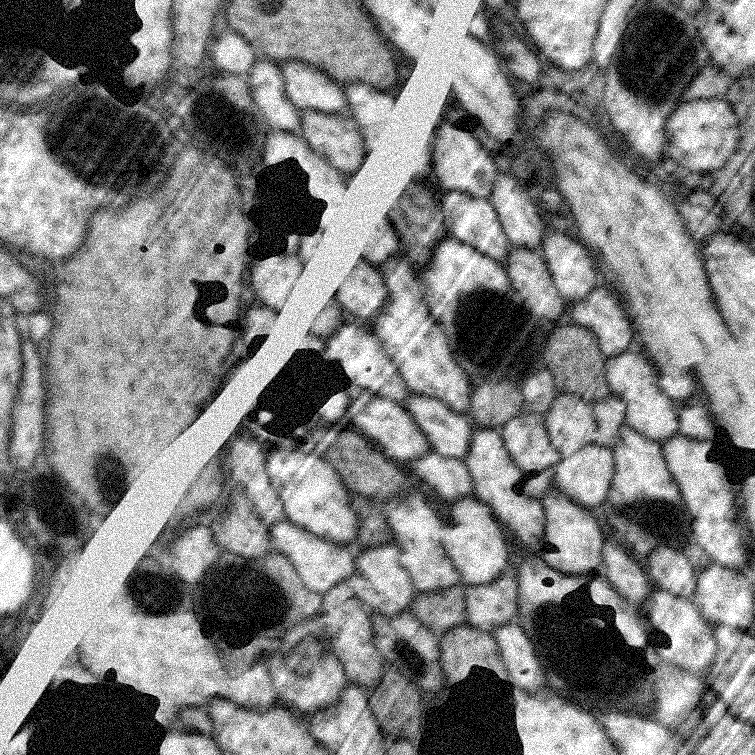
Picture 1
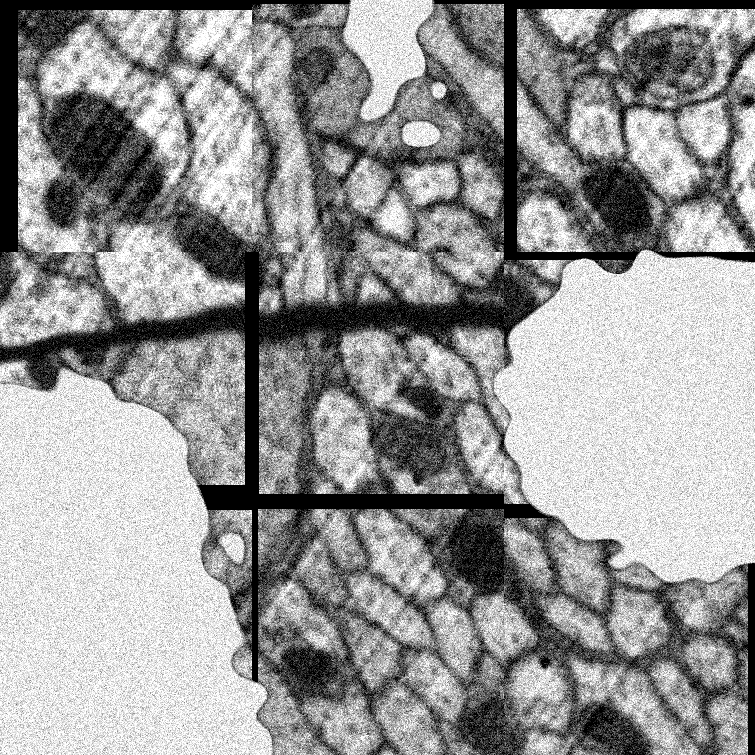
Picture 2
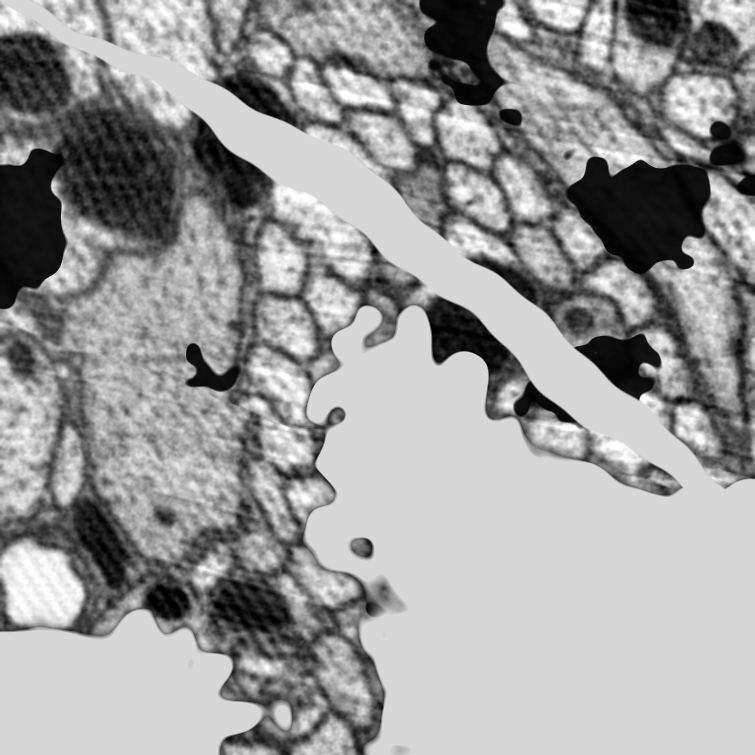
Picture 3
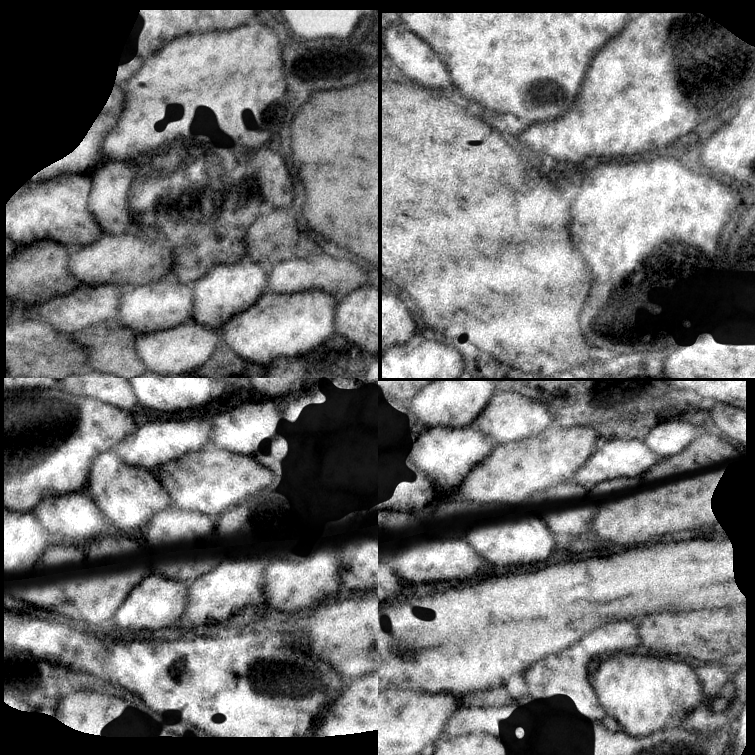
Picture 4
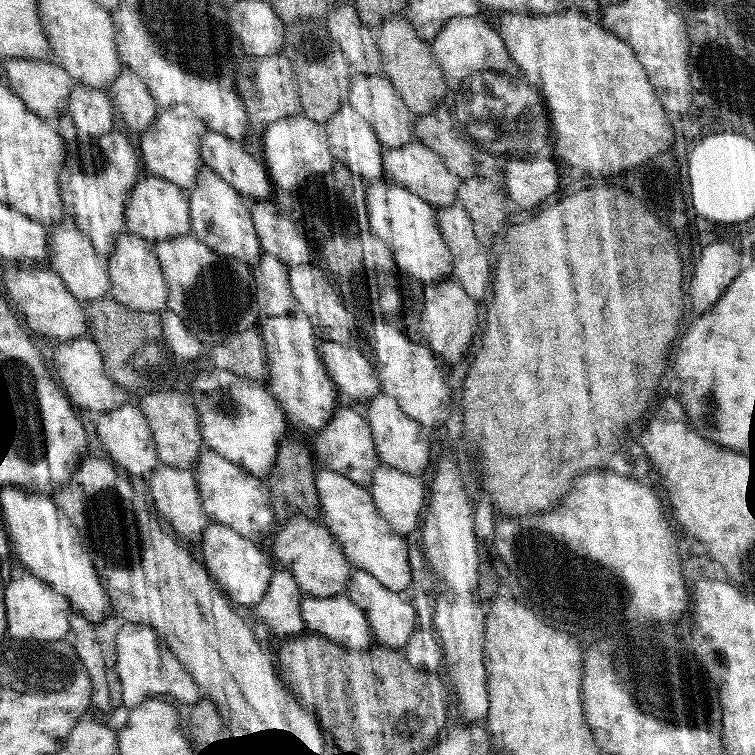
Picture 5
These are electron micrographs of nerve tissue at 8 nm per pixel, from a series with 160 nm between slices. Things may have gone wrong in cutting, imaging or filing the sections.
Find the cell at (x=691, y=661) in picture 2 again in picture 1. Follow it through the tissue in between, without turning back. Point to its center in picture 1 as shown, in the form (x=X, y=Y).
(x=670, y=569)

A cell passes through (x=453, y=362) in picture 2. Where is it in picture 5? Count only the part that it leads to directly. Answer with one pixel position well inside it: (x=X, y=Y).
(x=351, y=370)

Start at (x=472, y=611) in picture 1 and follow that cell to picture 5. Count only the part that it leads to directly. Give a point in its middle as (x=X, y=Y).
(x=270, y=89)

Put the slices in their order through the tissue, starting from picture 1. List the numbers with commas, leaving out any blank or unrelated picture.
1, 3, 4, 5, 2

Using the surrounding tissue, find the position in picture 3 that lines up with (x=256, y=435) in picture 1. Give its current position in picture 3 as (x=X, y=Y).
(x=257, y=444)

